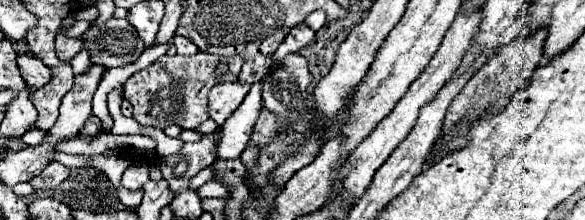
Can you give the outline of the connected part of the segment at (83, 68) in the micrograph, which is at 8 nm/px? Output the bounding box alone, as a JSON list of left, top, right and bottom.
[71,48,93,76]

